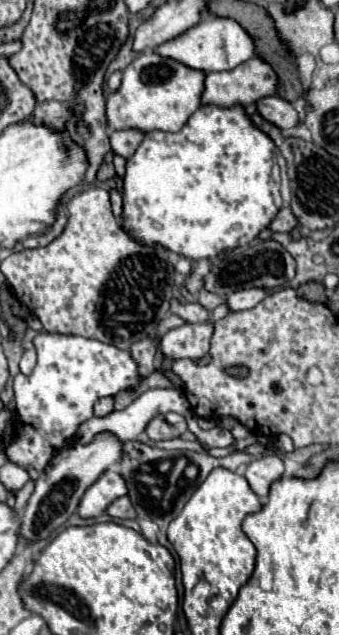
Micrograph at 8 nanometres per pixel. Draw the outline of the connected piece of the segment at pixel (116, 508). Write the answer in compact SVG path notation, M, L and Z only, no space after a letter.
M127 496L117 498L117 500L107 508L107 514L113 516L113 518L131 518L131 520L137 516L137 514L135 514L135 508L133 508L133 504L131 504L131 500L129 500Z

